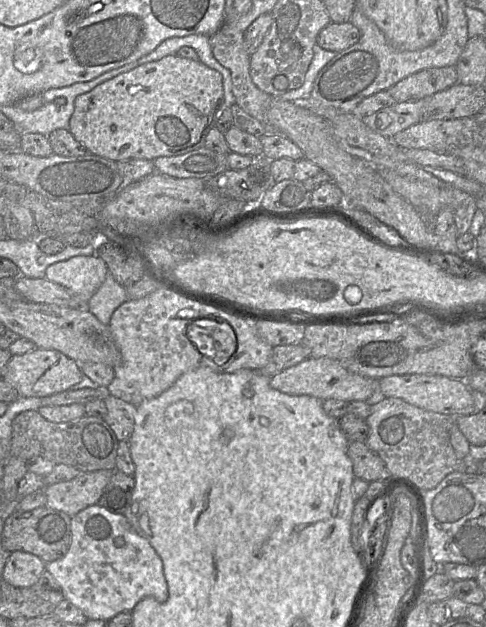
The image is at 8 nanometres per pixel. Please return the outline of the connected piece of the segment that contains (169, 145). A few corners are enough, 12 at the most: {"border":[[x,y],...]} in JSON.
{"border":[[171,54],[77,96],[90,154],[153,161],[205,146],[222,75]]}

